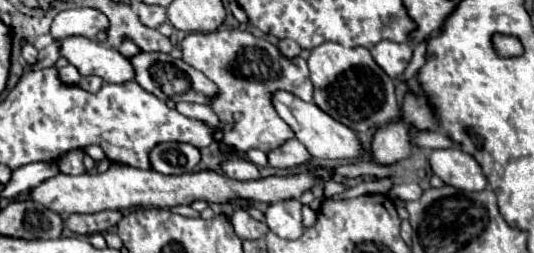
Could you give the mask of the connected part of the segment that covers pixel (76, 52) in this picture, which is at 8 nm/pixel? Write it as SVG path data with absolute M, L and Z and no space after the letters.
M82 36L62 40L62 56L78 68L82 76L100 76L104 82L124 84L134 80L134 68L118 50L106 48Z

